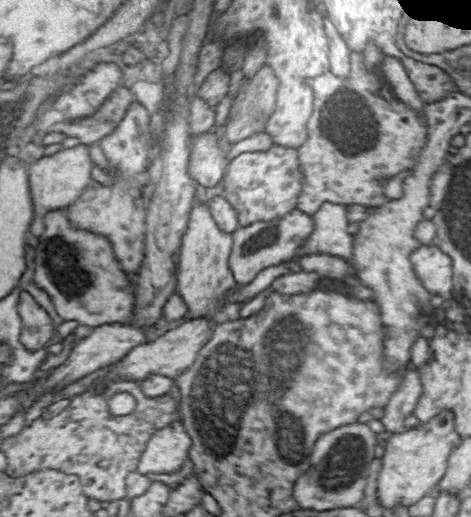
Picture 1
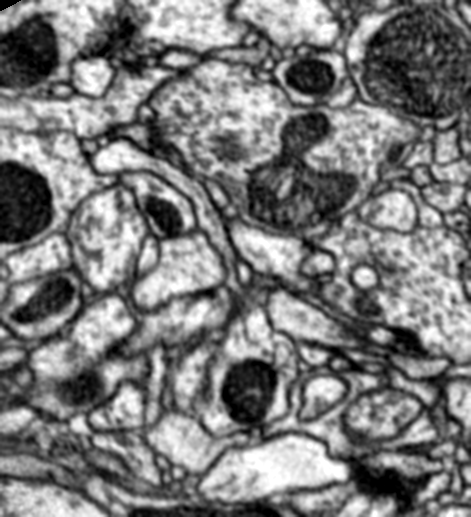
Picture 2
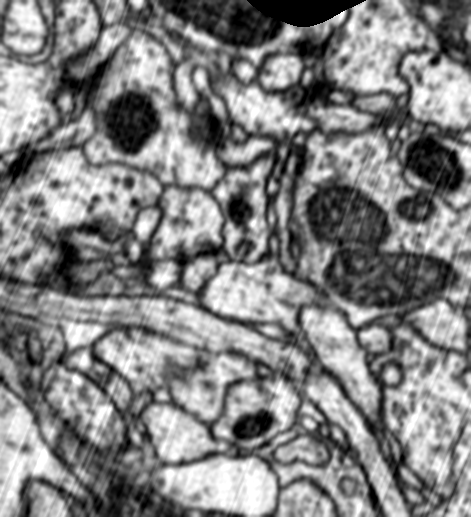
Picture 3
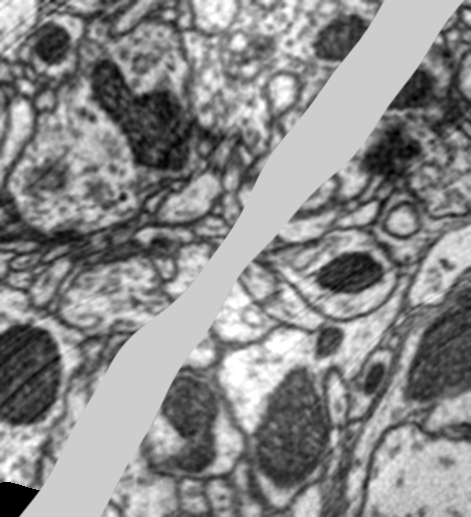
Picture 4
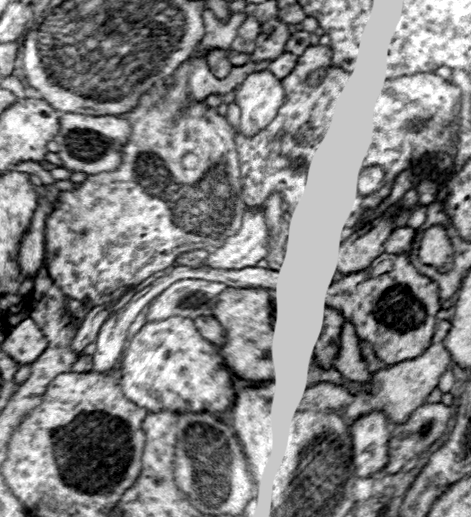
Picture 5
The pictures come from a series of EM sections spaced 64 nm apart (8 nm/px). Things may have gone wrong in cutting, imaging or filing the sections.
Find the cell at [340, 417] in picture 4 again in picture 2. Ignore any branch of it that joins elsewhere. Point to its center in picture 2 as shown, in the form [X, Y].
[127, 410]

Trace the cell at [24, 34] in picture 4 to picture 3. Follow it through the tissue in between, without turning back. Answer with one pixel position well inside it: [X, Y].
[440, 92]

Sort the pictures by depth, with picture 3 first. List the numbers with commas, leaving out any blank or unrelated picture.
3, 1, 2, 5, 4

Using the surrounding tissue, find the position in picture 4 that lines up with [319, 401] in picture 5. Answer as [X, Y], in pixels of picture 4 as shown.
[282, 350]

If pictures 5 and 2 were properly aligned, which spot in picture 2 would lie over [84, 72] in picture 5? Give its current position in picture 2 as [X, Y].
[387, 61]

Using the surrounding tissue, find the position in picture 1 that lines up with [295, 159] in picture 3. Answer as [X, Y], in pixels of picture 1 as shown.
[338, 291]

